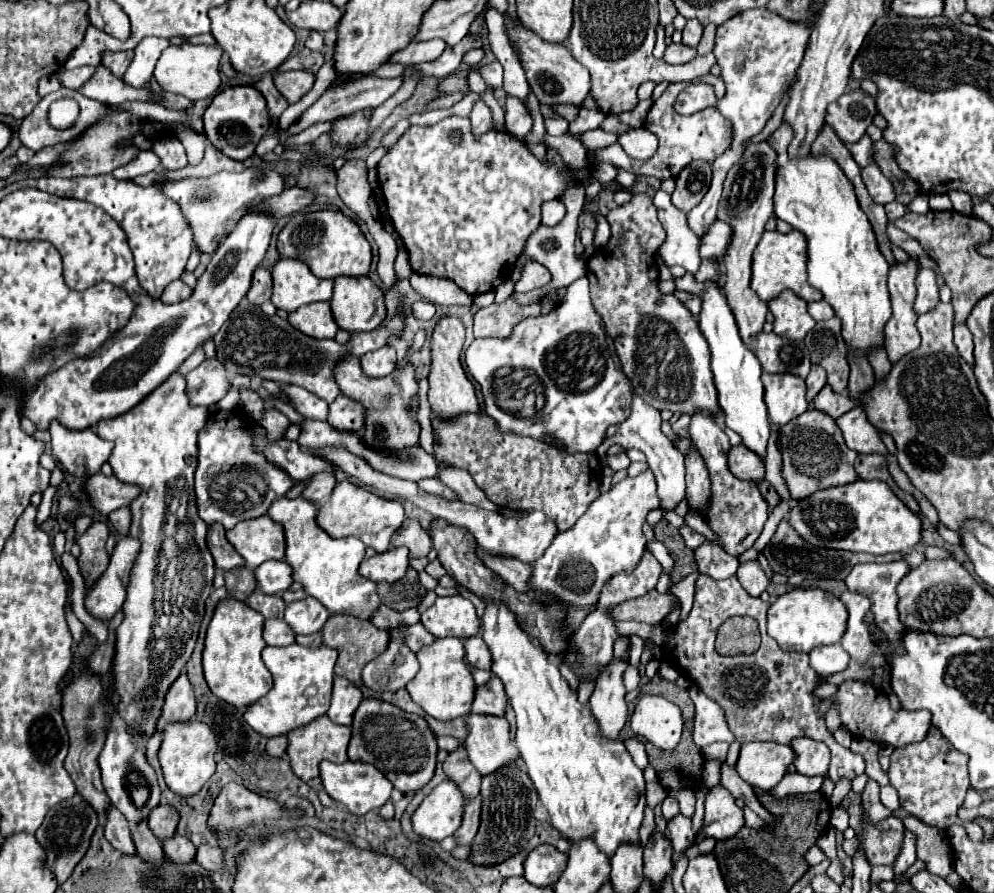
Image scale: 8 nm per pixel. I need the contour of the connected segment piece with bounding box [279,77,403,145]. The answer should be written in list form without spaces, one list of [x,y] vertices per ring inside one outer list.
[[[363,77],[363,79],[355,81],[355,83],[347,83],[347,87],[335,87],[335,91],[325,91],[325,93],[323,93],[323,95],[321,95],[321,97],[319,97],[319,99],[317,99],[307,111],[301,113],[299,123],[293,123],[285,133],[279,135],[279,143],[285,145],[285,141],[287,141],[291,135],[295,135],[295,133],[307,129],[307,127],[313,125],[313,123],[329,121],[329,119],[337,119],[337,117],[343,117],[343,115],[355,113],[355,111],[365,109],[365,107],[377,107],[377,105],[381,105],[383,101],[387,101],[387,99],[389,99],[389,97],[401,87],[401,81],[403,81],[403,77],[397,77],[397,79]]]

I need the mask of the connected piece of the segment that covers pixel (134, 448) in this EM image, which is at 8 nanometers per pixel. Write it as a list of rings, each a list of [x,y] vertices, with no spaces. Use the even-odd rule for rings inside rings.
[[[175,371],[167,381],[163,381],[153,395],[147,395],[141,403],[137,403],[131,411],[123,413],[119,419],[103,419],[97,423],[95,431],[101,439],[115,441],[109,463],[113,467],[113,475],[123,483],[133,483],[141,487],[141,495],[131,503],[133,525],[131,537],[141,539],[141,553],[133,565],[131,581],[127,587],[127,601],[123,605],[125,619],[117,629],[117,653],[113,661],[115,675],[115,691],[121,695],[119,713],[131,727],[145,733],[145,739],[155,733],[157,719],[161,715],[161,707],[165,701],[165,693],[185,669],[189,655],[193,653],[199,627],[203,621],[205,601],[213,587],[213,557],[207,549],[207,523],[203,523],[197,515],[195,507],[195,491],[193,491],[193,473],[197,467],[197,435],[207,423],[207,407],[193,407],[187,397],[187,381],[183,375]]]

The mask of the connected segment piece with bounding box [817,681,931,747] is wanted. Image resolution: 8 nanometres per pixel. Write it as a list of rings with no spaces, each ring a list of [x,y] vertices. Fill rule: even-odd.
[[[845,681],[843,685],[839,685],[839,691],[833,697],[819,703],[817,709],[821,715],[825,715],[831,701],[835,701],[839,705],[841,725],[845,725],[851,731],[851,735],[855,735],[855,737],[861,735],[865,739],[887,743],[893,747],[905,747],[909,743],[923,741],[929,727],[931,727],[931,713],[929,711],[893,711],[889,707],[887,697],[883,693],[879,693],[871,683]],[[859,727],[861,727],[861,733],[859,733]]]

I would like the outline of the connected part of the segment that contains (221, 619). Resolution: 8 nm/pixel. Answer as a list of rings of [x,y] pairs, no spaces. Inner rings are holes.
[[[229,597],[217,605],[209,623],[203,649],[205,679],[211,691],[215,691],[219,699],[231,703],[233,707],[245,709],[251,703],[259,701],[263,695],[267,695],[267,691],[273,687],[271,673],[261,659],[261,651],[265,647],[265,641],[261,637],[263,621],[263,615],[255,613],[247,603]]]

